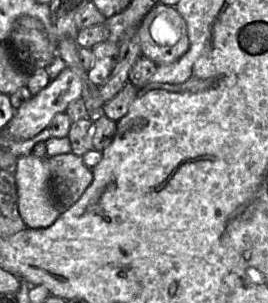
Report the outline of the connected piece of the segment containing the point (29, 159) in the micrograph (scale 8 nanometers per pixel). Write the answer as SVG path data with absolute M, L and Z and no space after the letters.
M32 154L18 158L16 168L18 208L26 227L51 226L62 213L52 188L52 174L46 158Z

